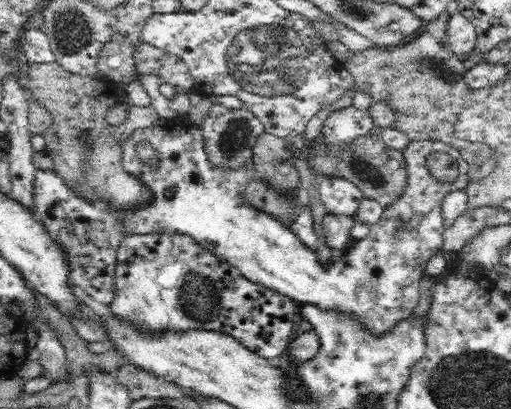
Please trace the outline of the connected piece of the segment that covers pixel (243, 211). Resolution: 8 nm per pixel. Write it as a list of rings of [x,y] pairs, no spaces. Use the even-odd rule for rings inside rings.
[[[179,116],[170,120],[160,120],[147,128],[139,128],[132,137],[123,141],[122,165],[126,172],[136,176],[150,190],[150,203],[140,203],[134,209],[116,210],[122,214],[126,233],[142,235],[152,232],[190,235],[202,248],[212,252],[216,257],[237,267],[242,275],[254,283],[261,283],[268,289],[287,295],[299,304],[312,303],[324,311],[341,311],[355,317],[365,329],[374,335],[390,331],[394,323],[408,319],[412,309],[418,305],[420,281],[425,276],[426,263],[432,255],[443,249],[444,218],[442,217],[442,200],[454,191],[465,190],[470,179],[468,164],[456,148],[446,142],[430,139],[410,141],[402,149],[408,172],[407,187],[404,193],[388,205],[382,217],[369,226],[364,239],[357,242],[338,261],[324,266],[320,264],[314,251],[300,241],[300,238],[282,220],[265,211],[256,209],[245,198],[246,185],[256,179],[253,160],[240,168],[216,167],[211,163],[202,130],[189,119]],[[149,142],[159,153],[159,166],[151,168],[144,164],[136,152],[136,144]],[[442,151],[452,156],[459,165],[459,175],[454,183],[442,183],[434,178],[426,168],[426,155]]]

